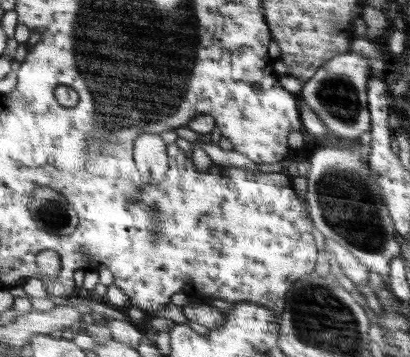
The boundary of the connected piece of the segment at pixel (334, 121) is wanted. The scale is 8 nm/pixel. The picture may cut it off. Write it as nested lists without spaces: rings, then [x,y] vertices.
[[[349,51],[320,67],[299,92],[300,100],[320,116],[329,128],[332,138],[341,138],[347,140],[347,143],[353,140],[353,143],[357,143],[361,134],[365,134],[369,128],[372,128],[372,121],[369,120],[371,112],[367,110],[369,72],[371,72],[371,60],[363,54]]]

